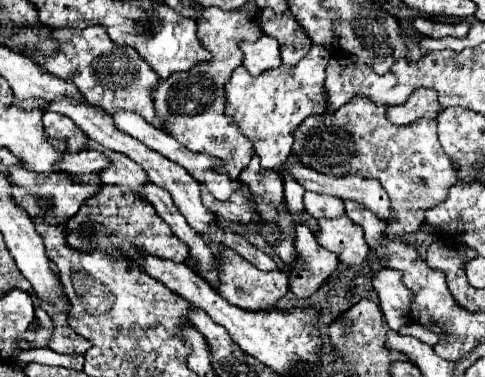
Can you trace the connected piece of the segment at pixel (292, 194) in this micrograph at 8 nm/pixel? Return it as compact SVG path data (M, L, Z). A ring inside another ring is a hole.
M285 174L285 204L287 204L287 210L289 214L305 214L305 208L303 208L303 194L305 190L289 176Z

